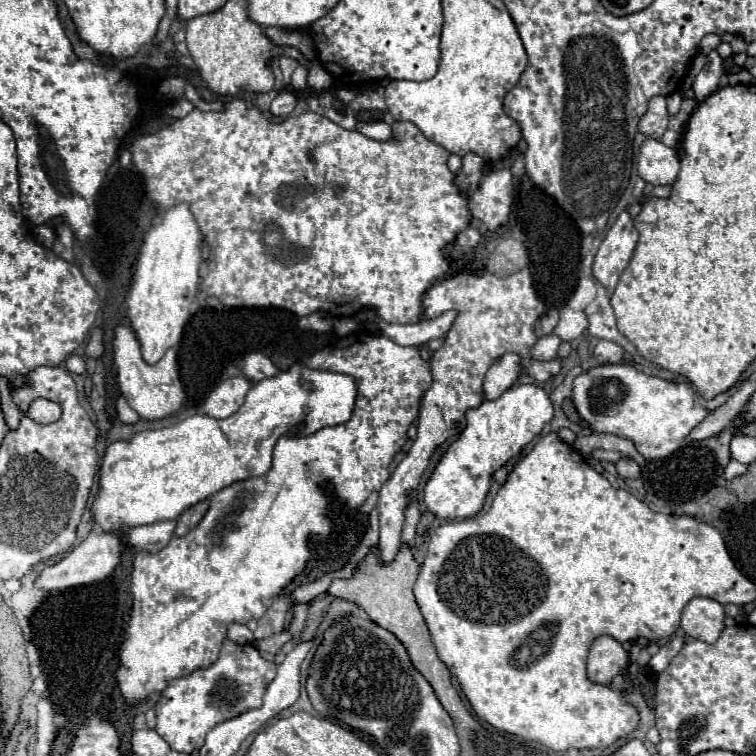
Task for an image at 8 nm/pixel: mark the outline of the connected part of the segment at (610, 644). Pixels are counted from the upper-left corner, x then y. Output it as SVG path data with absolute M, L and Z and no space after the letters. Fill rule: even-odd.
M599 636L587 658L587 678L595 684L609 686L613 678L627 666L625 648L611 636Z

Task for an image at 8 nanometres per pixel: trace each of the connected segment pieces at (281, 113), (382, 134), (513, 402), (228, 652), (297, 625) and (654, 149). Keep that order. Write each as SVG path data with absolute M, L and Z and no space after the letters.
M283 90L273 102L271 102L271 114L273 116L279 116L279 118L285 118L293 108L295 108L295 102L297 102L297 96L293 90Z
M365 122L365 124L357 124L357 130L373 140L381 140L381 142L387 142L387 140L393 140L393 128L385 122Z
M515 384L497 400L483 400L479 408L467 412L467 428L439 460L431 474L423 502L437 518L463 520L475 516L485 502L493 472L509 458L515 458L553 420L553 402L537 384Z
M225 640L221 654L213 666L207 670L197 670L185 678L171 680L169 686L163 690L155 712L157 712L157 726L155 732L169 744L175 752L191 754L197 750L197 744L205 742L207 732L233 716L249 708L259 708L261 698L269 682L277 674L277 664L261 658L255 646L245 644L239 646L231 640Z
M309 604L305 606L297 606L295 608L295 618L293 618L293 624L291 624L291 634L293 634L293 642L301 642L301 632L305 628L305 620L307 620L307 612L309 612Z
M647 138L639 152L637 172L645 182L653 186L669 186L677 180L679 156L663 142Z

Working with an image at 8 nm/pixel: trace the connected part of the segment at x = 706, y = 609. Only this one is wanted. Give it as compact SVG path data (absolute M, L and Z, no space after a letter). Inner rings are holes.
M693 598L681 616L681 628L687 638L713 644L723 632L723 606L711 598Z

